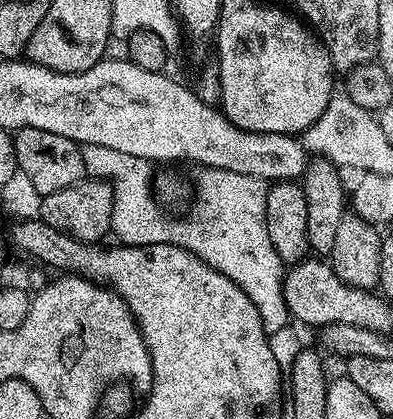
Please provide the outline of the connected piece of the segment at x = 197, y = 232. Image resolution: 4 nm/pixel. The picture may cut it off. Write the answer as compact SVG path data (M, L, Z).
M82 145L82 163L84 172L89 178L107 181L114 191L114 211L112 212L111 236L117 242L125 245L177 245L190 251L198 259L202 259L214 271L226 275L246 295L250 295L250 303L258 307L258 315L262 319L264 329L270 335L280 335L290 325L288 308L284 302L284 274L286 266L282 259L278 259L278 251L274 251L274 243L270 243L270 231L266 231L266 195L268 185L259 181L254 175L238 175L238 171L225 169L199 170L200 174L194 181L194 200L190 208L183 214L184 221L173 215L157 200L152 181L153 162L142 159L138 155L126 155L123 151L114 151L111 147L98 147L97 145Z

